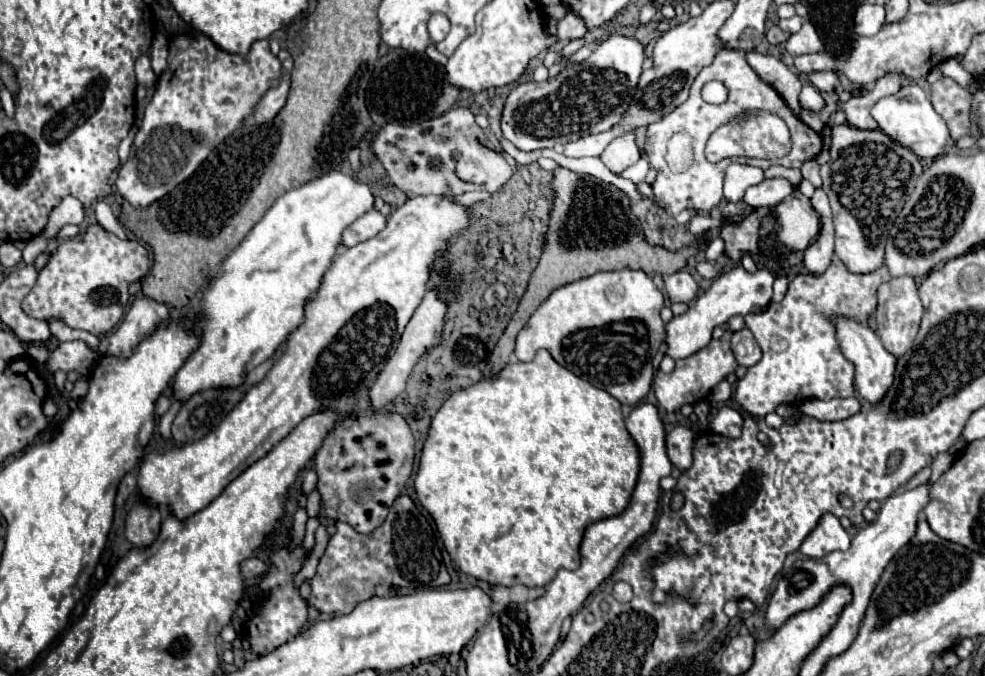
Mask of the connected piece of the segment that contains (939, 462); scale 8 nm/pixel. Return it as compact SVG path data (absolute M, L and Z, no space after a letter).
M942 453L942 455L938 455L938 457L934 459L934 463L932 463L930 483L934 483L936 479L940 479L940 475L946 473L946 471L950 469L950 465L952 465L952 457L950 457L950 453Z

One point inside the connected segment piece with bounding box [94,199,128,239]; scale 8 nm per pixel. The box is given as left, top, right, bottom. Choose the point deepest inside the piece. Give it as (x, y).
(104, 214)

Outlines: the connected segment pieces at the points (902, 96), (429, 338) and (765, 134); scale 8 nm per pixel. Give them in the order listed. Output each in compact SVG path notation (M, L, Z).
M906 83L898 93L880 99L872 109L872 117L878 121L880 131L884 131L896 143L908 147L920 159L934 159L944 153L944 147L948 143L946 121L934 111L928 93L916 83Z
M438 287L430 289L430 291L424 295L422 303L418 305L416 313L412 315L410 323L406 325L396 353L388 359L386 367L380 371L380 375L376 377L374 385L370 387L370 403L372 403L374 409L382 409L382 407L388 405L390 401L394 401L394 399L406 389L406 381L408 381L408 377L410 377L414 365L420 361L420 357L422 357L430 347L436 347L436 345L440 343L440 335L442 335L442 325L444 325L446 311L448 311L448 303L440 299L440 289L438 289Z
M754 109L720 125L708 139L706 157L710 161L722 161L726 157L738 157L738 155L758 157L758 159L778 159L788 153L788 147L790 147L790 133L786 123L772 111Z

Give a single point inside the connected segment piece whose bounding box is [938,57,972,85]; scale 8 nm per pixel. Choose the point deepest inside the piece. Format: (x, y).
(950, 68)

